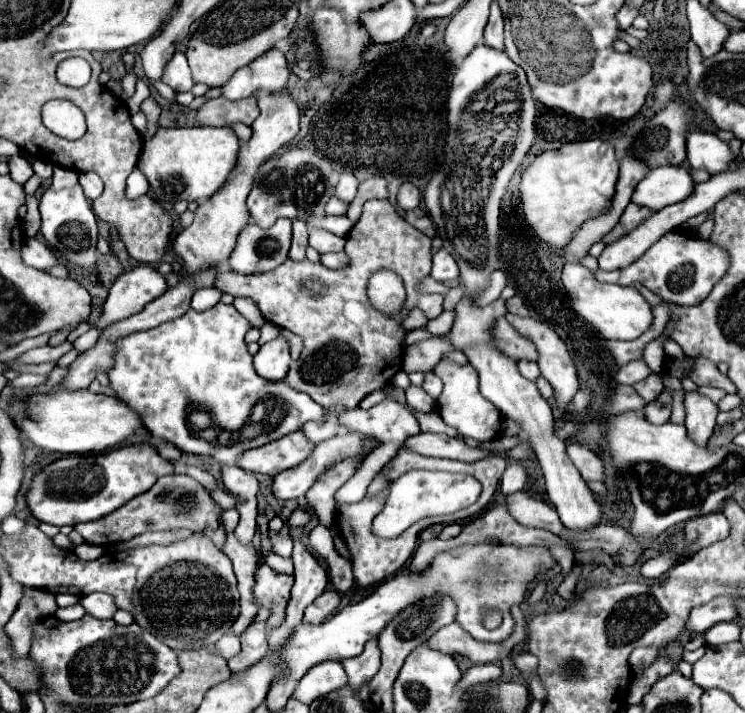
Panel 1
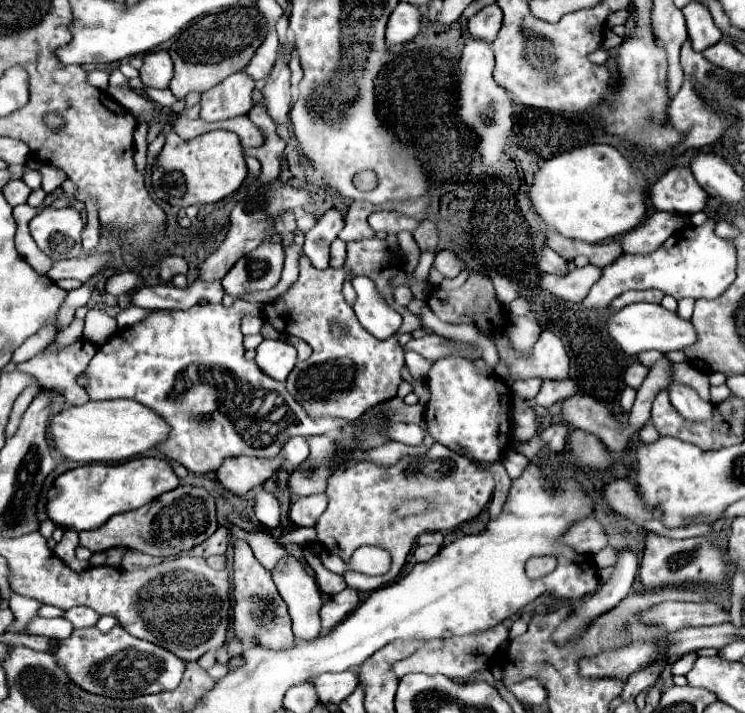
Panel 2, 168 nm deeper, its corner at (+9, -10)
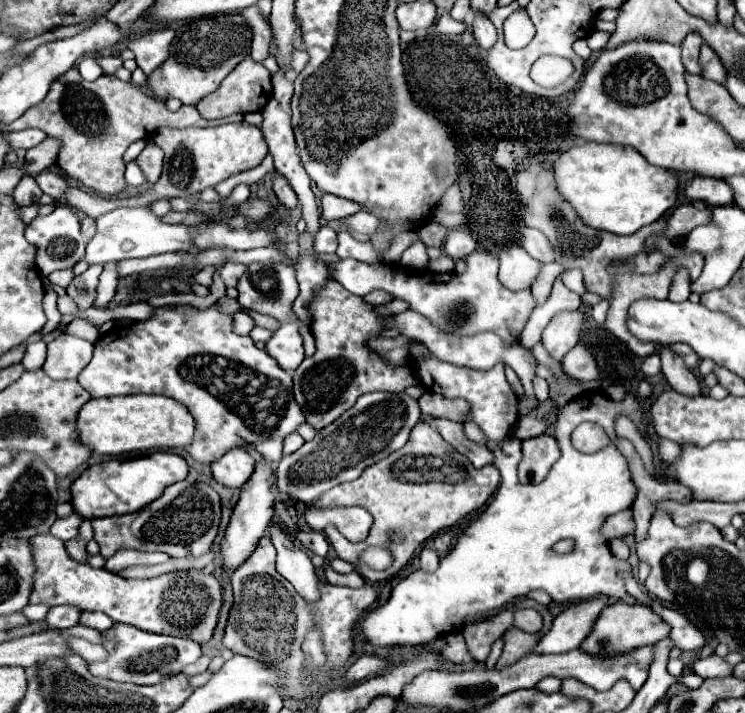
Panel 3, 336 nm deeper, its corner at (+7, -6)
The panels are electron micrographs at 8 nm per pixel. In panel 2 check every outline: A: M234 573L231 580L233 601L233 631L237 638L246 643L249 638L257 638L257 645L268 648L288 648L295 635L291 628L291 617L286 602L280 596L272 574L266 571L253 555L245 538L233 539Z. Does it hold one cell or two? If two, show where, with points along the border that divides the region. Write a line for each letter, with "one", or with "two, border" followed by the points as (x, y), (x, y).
A: one

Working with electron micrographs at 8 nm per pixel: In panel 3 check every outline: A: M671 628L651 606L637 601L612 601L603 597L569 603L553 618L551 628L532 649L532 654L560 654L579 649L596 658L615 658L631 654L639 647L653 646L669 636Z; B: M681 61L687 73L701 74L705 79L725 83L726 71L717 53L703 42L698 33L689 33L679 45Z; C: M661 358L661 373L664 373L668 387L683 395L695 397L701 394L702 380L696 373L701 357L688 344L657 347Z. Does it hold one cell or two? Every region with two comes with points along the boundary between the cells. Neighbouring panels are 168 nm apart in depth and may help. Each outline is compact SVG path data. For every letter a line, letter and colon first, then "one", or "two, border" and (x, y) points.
A: two, border (609, 602), (599, 611), (588, 634), (581, 641), (579, 647)
B: two, border (703, 42), (698, 50), (701, 73)
C: two, border (672, 347), (680, 355), (684, 363), (695, 371)

